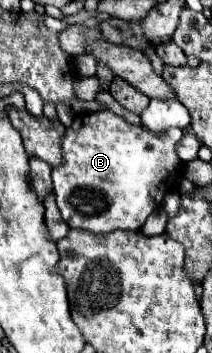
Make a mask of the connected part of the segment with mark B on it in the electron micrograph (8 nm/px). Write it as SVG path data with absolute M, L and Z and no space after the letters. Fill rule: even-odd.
M110 110L76 116L62 138L64 164L52 170L54 196L64 222L94 234L140 230L182 174L182 160L176 154L182 136L178 128L152 134Z

